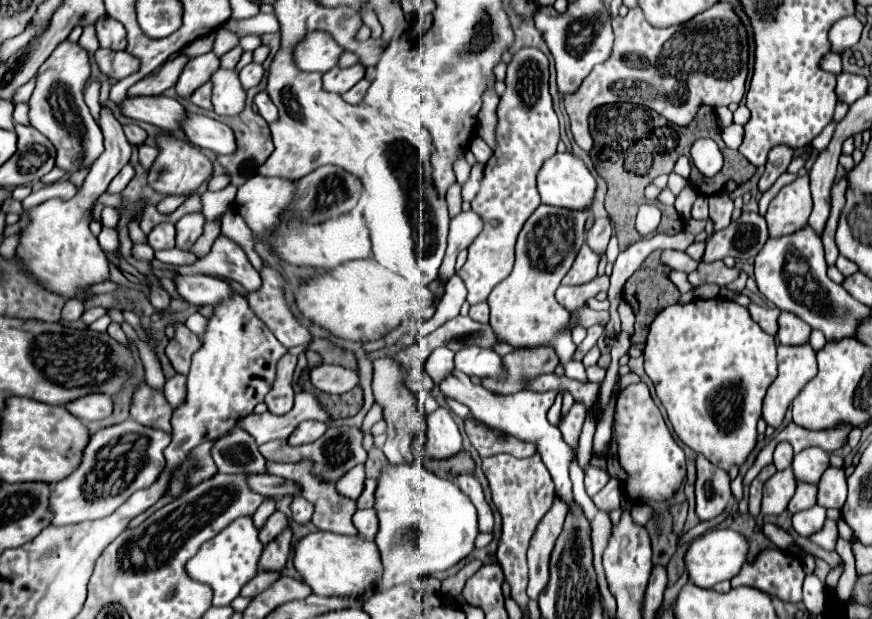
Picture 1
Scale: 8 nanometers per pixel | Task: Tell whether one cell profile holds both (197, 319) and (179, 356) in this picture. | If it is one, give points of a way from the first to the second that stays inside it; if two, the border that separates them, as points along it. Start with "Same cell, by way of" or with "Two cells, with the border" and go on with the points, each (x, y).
Two cells, with the border (185, 324), (190, 330), (192, 330), (192, 332), (201, 335)

